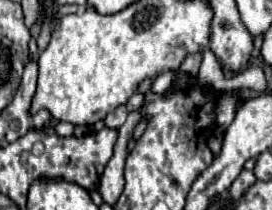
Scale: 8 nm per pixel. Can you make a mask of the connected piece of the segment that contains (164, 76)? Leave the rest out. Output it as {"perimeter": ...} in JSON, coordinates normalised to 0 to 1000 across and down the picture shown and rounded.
{"perimeter":[[[618,333],[588,352],[566,386],[551,433],[566,443],[603,443],[625,410],[636,381],[640,352],[629,333]]]}

